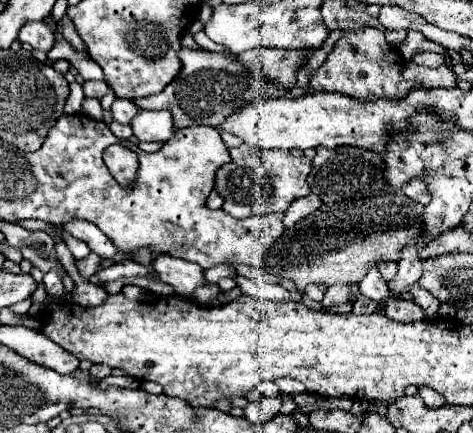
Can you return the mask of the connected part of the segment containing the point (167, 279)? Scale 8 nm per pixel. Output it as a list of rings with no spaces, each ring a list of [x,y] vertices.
[[[172,255],[156,257],[152,261],[152,267],[160,275],[160,281],[172,285],[174,291],[184,297],[190,297],[198,285],[206,283],[200,265],[184,261],[184,259],[176,259]]]

